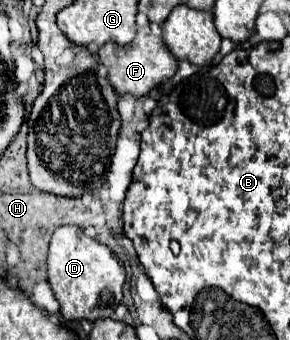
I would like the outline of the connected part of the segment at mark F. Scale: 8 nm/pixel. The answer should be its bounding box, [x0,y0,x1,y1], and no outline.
[98,26,178,98]

